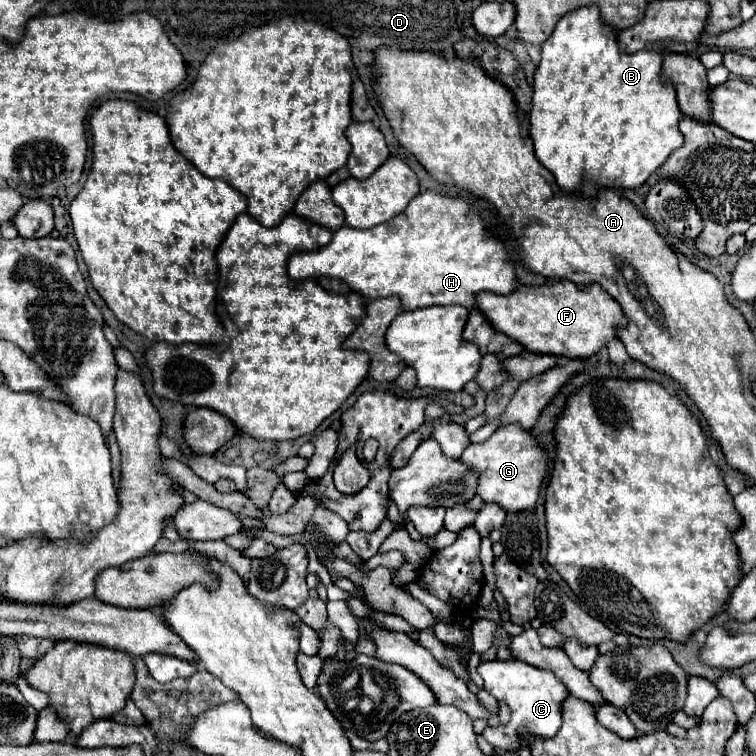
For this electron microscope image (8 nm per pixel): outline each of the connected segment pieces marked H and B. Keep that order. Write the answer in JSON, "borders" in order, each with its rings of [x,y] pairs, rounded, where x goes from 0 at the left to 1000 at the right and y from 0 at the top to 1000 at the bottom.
{"borders":[[[[561,253],[561,255],[553,255],[553,258],[542,266],[542,271],[540,271],[529,284],[524,284],[524,287],[519,287],[516,292],[511,292],[511,295],[505,295],[505,298],[497,298],[497,300],[492,300],[492,303],[487,303],[487,306],[471,306],[471,303],[466,303],[466,300],[460,300],[460,298],[450,300],[447,306],[442,306],[439,319],[437,319],[434,324],[429,324],[426,329],[421,329],[418,335],[410,332],[410,335],[392,335],[392,337],[386,337],[386,340],[381,343],[381,361],[384,361],[389,369],[419,369],[426,366],[426,364],[431,364],[431,366],[444,366],[444,369],[458,372],[466,385],[474,385],[474,388],[476,388],[479,393],[484,393],[484,396],[503,396],[503,393],[526,390],[526,393],[532,396],[532,403],[534,403],[537,411],[556,409],[556,406],[569,406],[569,403],[598,403],[598,401],[606,401],[606,403],[611,403],[611,406],[616,406],[616,409],[630,409],[630,390],[632,390],[635,385],[648,385],[648,388],[656,388],[656,390],[672,390],[672,388],[677,388],[680,380],[683,380],[680,348],[677,348],[677,343],[675,343],[675,337],[672,337],[672,332],[669,332],[667,319],[664,319],[659,311],[653,311],[653,308],[643,300],[643,295],[638,292],[638,287],[632,284],[632,279],[627,279],[627,274],[624,274],[622,266],[616,266],[616,263],[601,263],[601,261],[593,261],[593,258],[579,255],[579,253]]],[[[788,7],[780,9],[767,9],[757,17],[751,17],[749,22],[741,25],[741,30],[735,33],[730,49],[717,60],[717,81],[709,91],[706,99],[706,126],[704,126],[704,147],[701,147],[701,181],[706,187],[706,200],[709,200],[709,210],[725,224],[730,226],[730,231],[735,234],[735,242],[743,250],[759,253],[767,250],[772,258],[788,258],[788,253],[794,247],[820,247],[820,250],[841,250],[849,242],[854,242],[860,237],[860,231],[865,231],[876,216],[886,208],[889,200],[894,200],[897,194],[902,194],[905,181],[899,179],[897,163],[902,157],[902,147],[897,144],[894,136],[894,120],[889,118],[892,112],[886,110],[884,102],[876,99],[876,70],[870,67],[844,67],[844,70],[825,70],[817,62],[815,54],[817,41],[812,36],[807,36],[796,20],[794,12]]]]}

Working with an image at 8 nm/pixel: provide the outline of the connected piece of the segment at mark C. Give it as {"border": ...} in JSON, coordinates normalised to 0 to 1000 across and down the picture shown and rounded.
{"border":[[[640,874],[632,882],[640,909],[659,925],[667,927],[677,943],[677,954],[669,962],[643,962],[640,978],[651,983],[653,991],[685,993],[688,988],[701,988],[704,975],[730,975],[743,959],[743,927],[751,922],[749,906],[725,885],[704,882],[693,874]]]}

